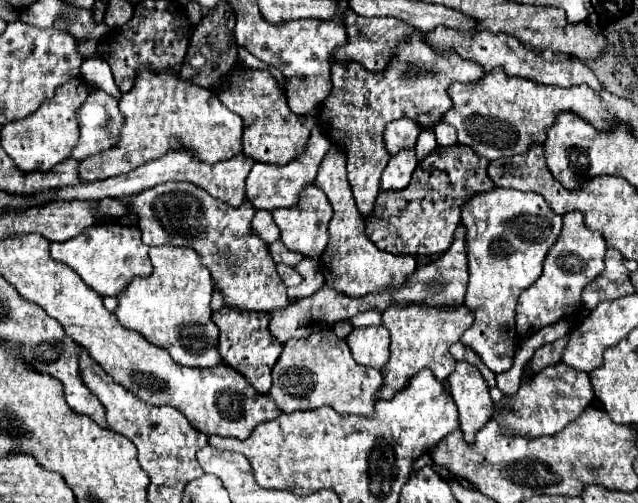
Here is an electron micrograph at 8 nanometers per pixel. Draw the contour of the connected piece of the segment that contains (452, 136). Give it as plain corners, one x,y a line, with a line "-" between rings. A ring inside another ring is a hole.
442,122
436,124
434,134
436,134
438,146
442,146
442,148
446,148
450,144
456,144
456,132
454,132
454,128
450,124
442,124

